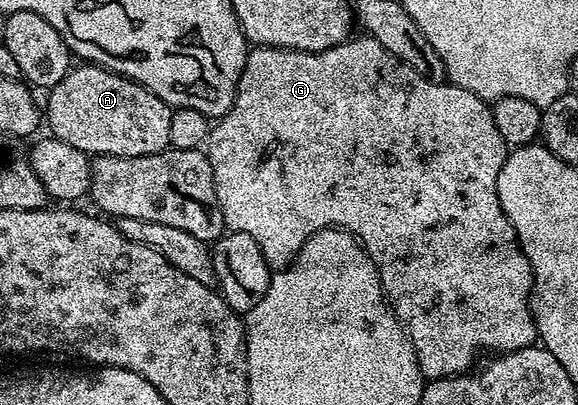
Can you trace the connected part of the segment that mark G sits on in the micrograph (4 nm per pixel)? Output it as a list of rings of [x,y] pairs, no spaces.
[[[360,33],[350,37],[345,43],[334,45],[325,51],[291,51],[281,47],[253,46],[246,57],[242,77],[236,86],[236,96],[230,109],[221,119],[215,120],[208,132],[206,154],[212,166],[214,189],[218,205],[222,209],[224,225],[228,231],[246,233],[258,241],[262,257],[273,269],[288,267],[302,249],[309,235],[325,231],[328,227],[338,227],[349,231],[360,241],[380,274],[380,286],[384,298],[392,312],[400,321],[400,326],[408,334],[420,372],[425,380],[443,379],[465,374],[473,366],[479,351],[503,353],[531,347],[537,342],[536,323],[532,319],[532,266],[526,253],[520,248],[514,225],[506,217],[498,201],[498,173],[510,150],[494,125],[491,106],[461,87],[447,81],[431,83],[422,73],[410,69],[394,53],[386,53],[371,35]]]

